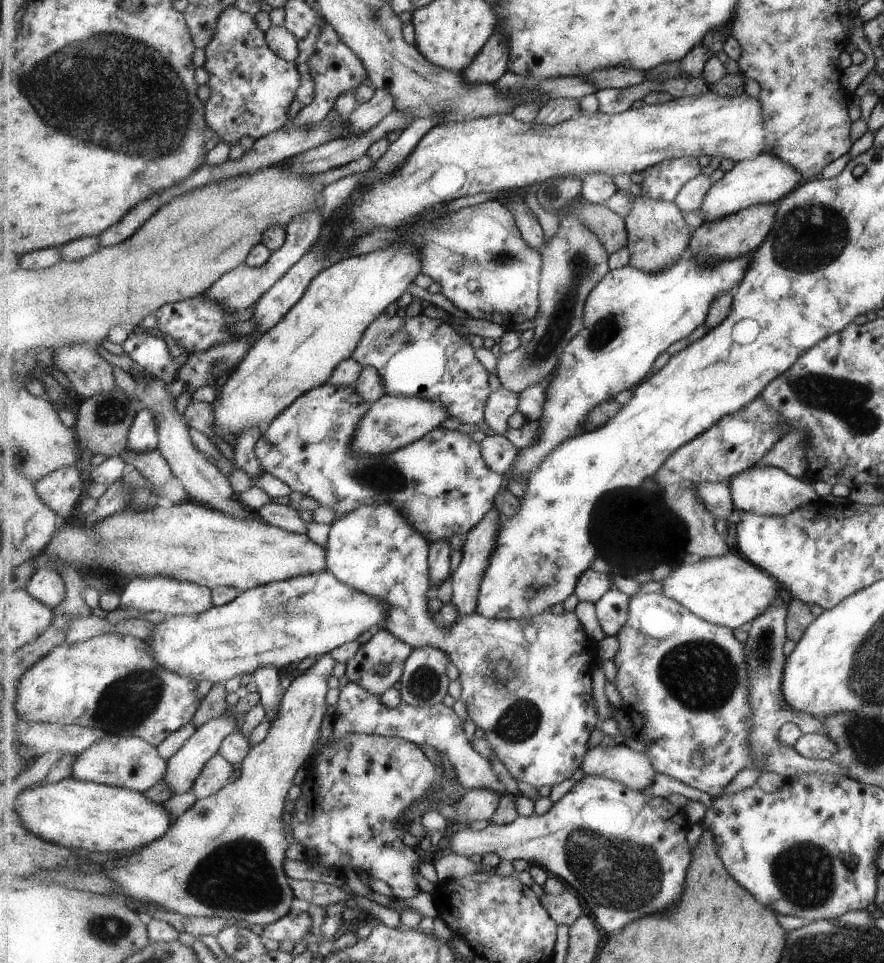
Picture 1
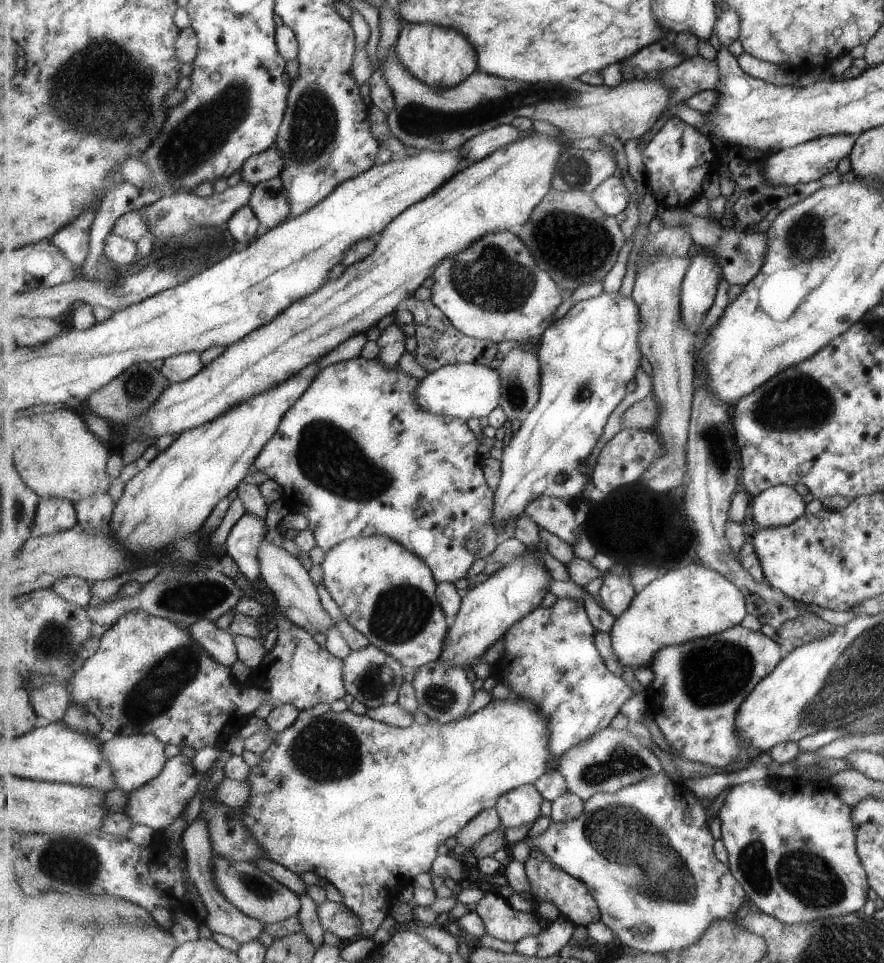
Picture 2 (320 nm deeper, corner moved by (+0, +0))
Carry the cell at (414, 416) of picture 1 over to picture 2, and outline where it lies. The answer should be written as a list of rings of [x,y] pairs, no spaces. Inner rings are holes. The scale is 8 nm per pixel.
[[[477,363],[447,365],[432,373],[421,373],[416,392],[416,403],[436,415],[460,418],[468,421],[489,416],[502,404],[502,376],[498,369]]]

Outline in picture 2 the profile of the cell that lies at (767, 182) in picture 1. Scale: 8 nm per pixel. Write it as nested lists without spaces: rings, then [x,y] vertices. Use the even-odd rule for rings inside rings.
[[[834,134],[811,139],[806,143],[775,152],[766,160],[766,179],[772,183],[789,187],[823,179],[834,172],[842,158],[849,156],[854,142],[855,136]]]

